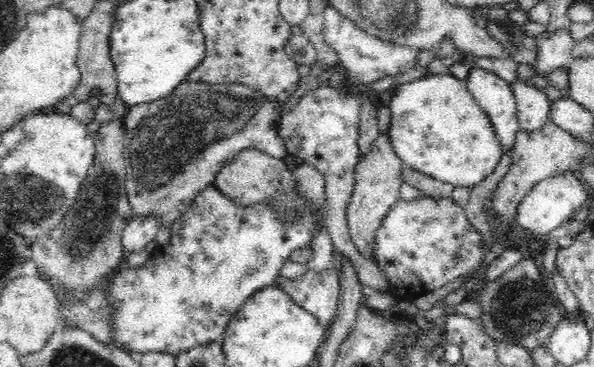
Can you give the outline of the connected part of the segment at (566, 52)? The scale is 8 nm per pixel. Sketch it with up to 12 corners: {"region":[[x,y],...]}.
{"region":[[568,28],[538,39],[536,73],[566,66],[577,44]]}

